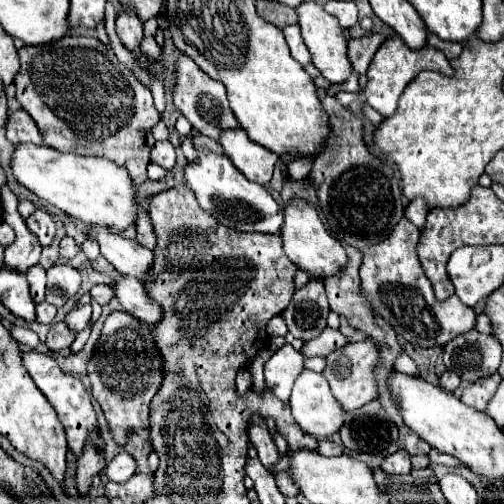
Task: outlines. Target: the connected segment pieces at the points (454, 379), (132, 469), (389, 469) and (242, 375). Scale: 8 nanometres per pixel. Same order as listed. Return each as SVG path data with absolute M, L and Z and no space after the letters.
M444 371L442 377L440 377L440 385L446 389L446 391L454 391L458 385L460 385L460 377L454 373L454 371Z
M122 451L122 453L118 453L118 455L108 463L108 467L104 469L104 473L106 473L106 477L108 477L110 481L124 483L124 481L128 481L128 479L136 473L136 461L134 461L134 457L132 457L130 453Z
M400 449L392 455L388 455L382 463L380 463L380 469L384 469L384 473L388 475L404 475L404 473L410 473L412 471L412 465L410 465L410 455Z
M247 369L241 370L236 377L237 391L241 395L243 395L247 391L247 388L249 389L252 385L252 377L250 372L245 371L248 370Z

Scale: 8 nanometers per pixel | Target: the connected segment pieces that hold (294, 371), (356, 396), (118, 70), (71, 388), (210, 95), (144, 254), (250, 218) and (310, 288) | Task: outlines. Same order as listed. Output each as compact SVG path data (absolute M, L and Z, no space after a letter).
M286 343L266 361L264 379L278 399L288 401L292 383L304 371L304 359L306 357L300 351L294 351L294 347Z
M370 337L356 341L356 343L348 343L344 349L336 349L334 353L330 353L326 357L328 363L326 363L326 369L322 373L328 379L334 397L340 401L340 405L346 411L360 409L368 401L378 399L378 385L376 385L376 377L374 377L378 357L380 357L380 347Z
M68 35L48 45L26 45L18 51L20 71L14 77L16 99L36 121L44 145L78 155L104 155L122 161L136 185L142 185L150 163L152 127L160 121L152 93L118 61L114 51L94 37Z
M24 351L22 361L24 361L24 367L26 367L28 375L34 379L36 387L44 393L44 397L50 401L50 405L58 413L58 419L60 419L60 423L66 431L66 437L68 437L68 449L76 457L80 457L82 451L84 451L84 443L86 443L88 435L98 429L98 419L96 419L94 407L90 403L90 393L86 391L86 387L82 385L82 381L78 377L72 377L72 375L64 373L50 353Z
M180 55L178 59L178 81L174 87L174 105L180 109L180 113L192 123L194 129L198 129L202 135L218 141L220 133L226 129L238 129L240 123L234 117L226 89L220 81L208 77L188 55Z
M90 227L86 231L86 237L92 237L100 243L102 255L114 265L114 269L120 275L144 279L148 271L152 269L154 263L154 253L136 241L124 239L118 233L112 233L110 229L104 227Z
M212 151L208 155L198 153L198 161L184 169L184 177L194 191L200 207L212 213L222 225L228 225L236 231L280 233L284 223L284 207L272 197L266 187L248 181L228 157L216 155Z
M310 281L306 287L298 289L282 313L288 323L288 331L302 341L318 337L326 329L330 307L324 293L322 281Z

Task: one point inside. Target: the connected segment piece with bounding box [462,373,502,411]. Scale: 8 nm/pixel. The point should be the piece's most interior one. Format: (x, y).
(477, 394)

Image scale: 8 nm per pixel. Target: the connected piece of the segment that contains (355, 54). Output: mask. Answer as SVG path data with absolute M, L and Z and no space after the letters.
M368 33L364 37L358 37L358 39L350 39L348 41L348 57L352 61L352 69L354 73L358 75L364 75L374 53L378 51L378 47L386 41L386 35L382 33Z

